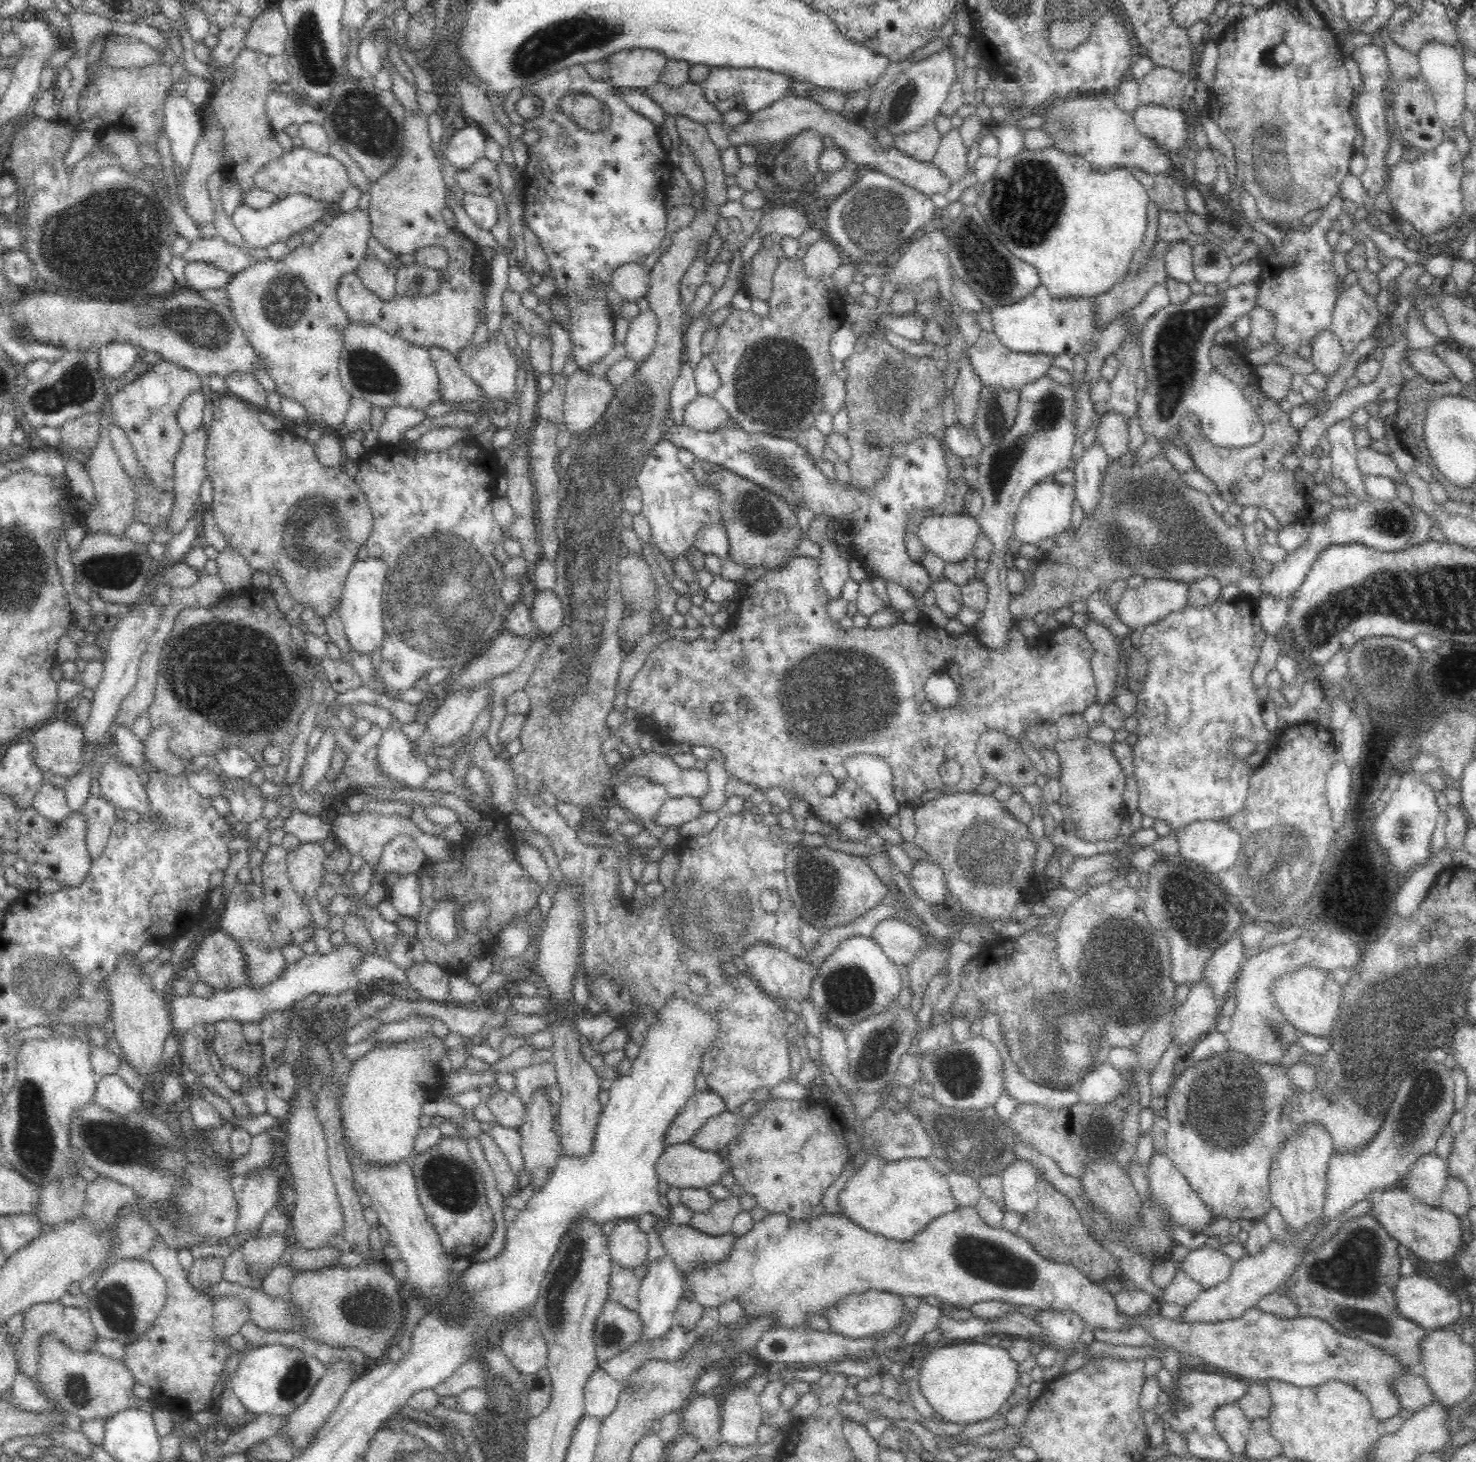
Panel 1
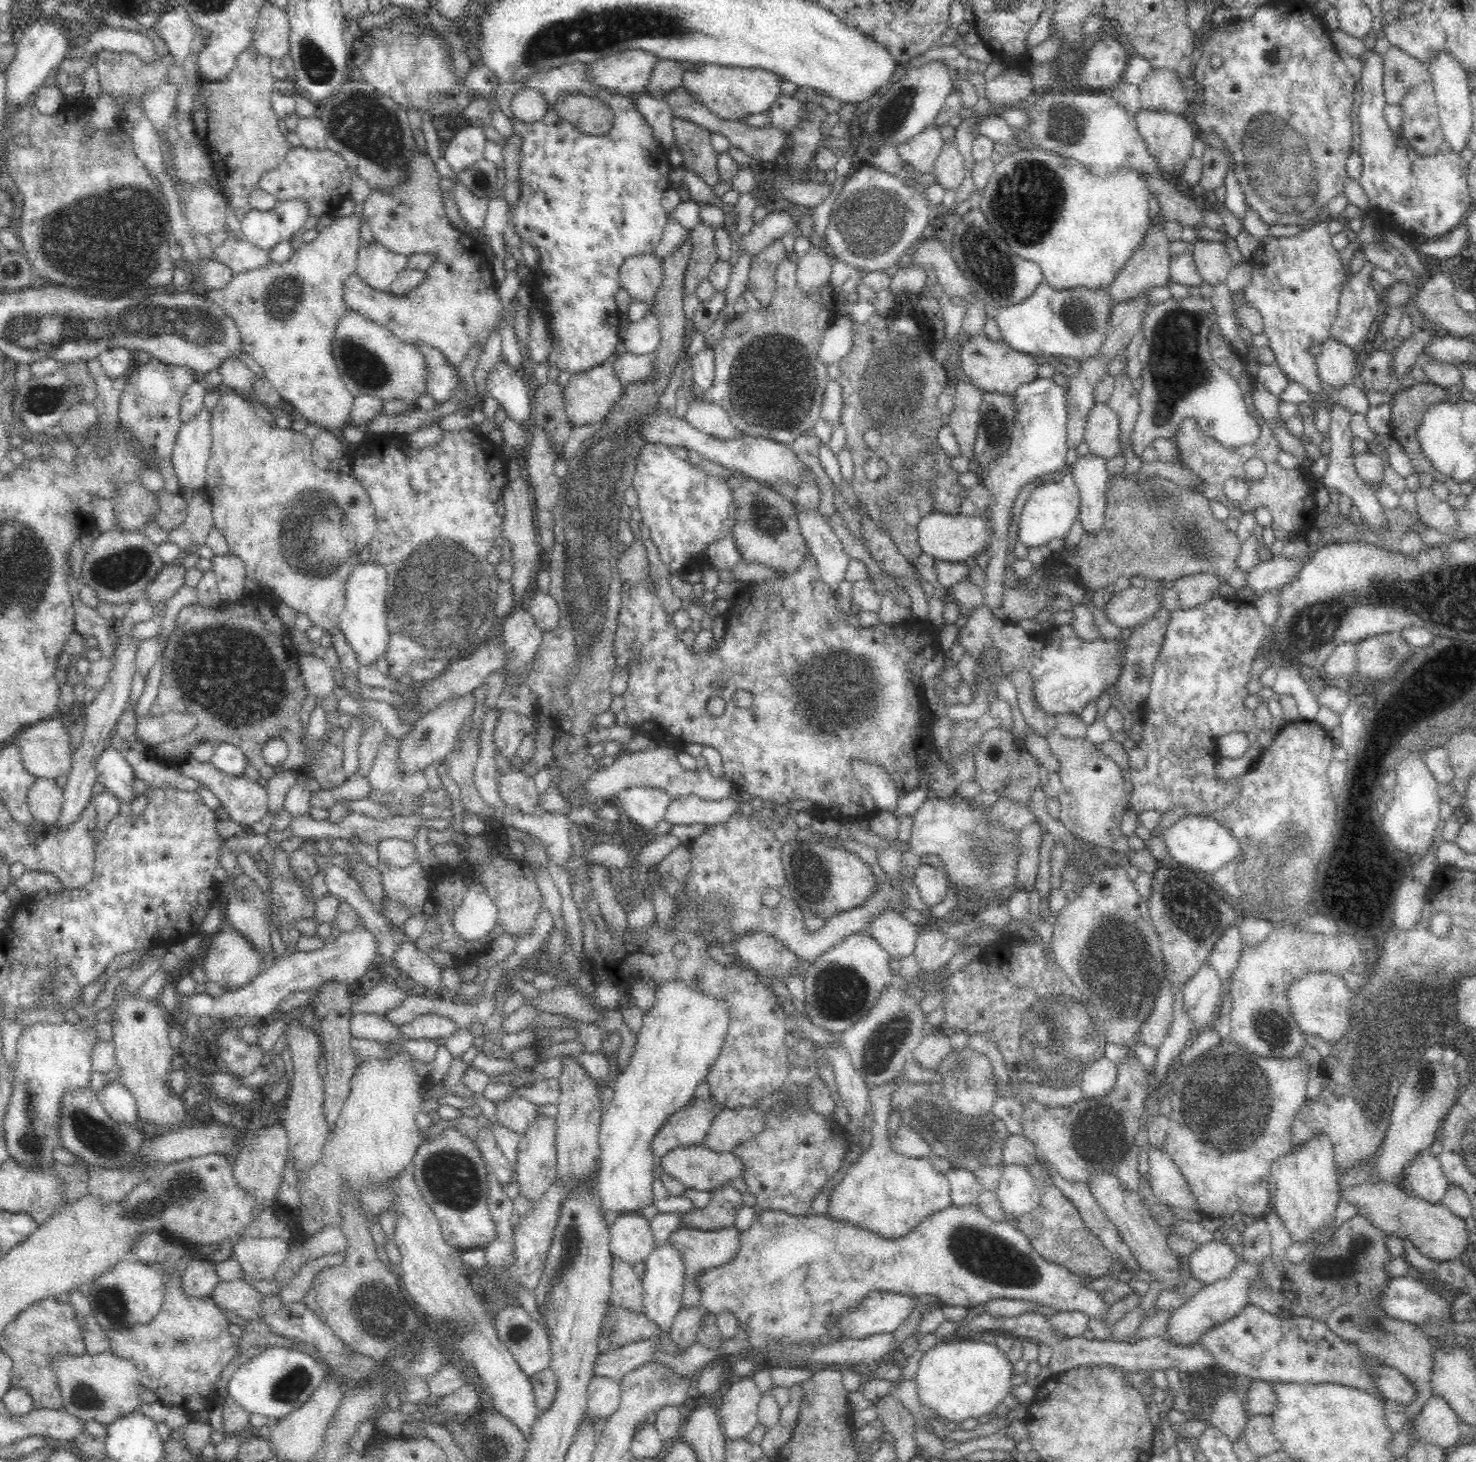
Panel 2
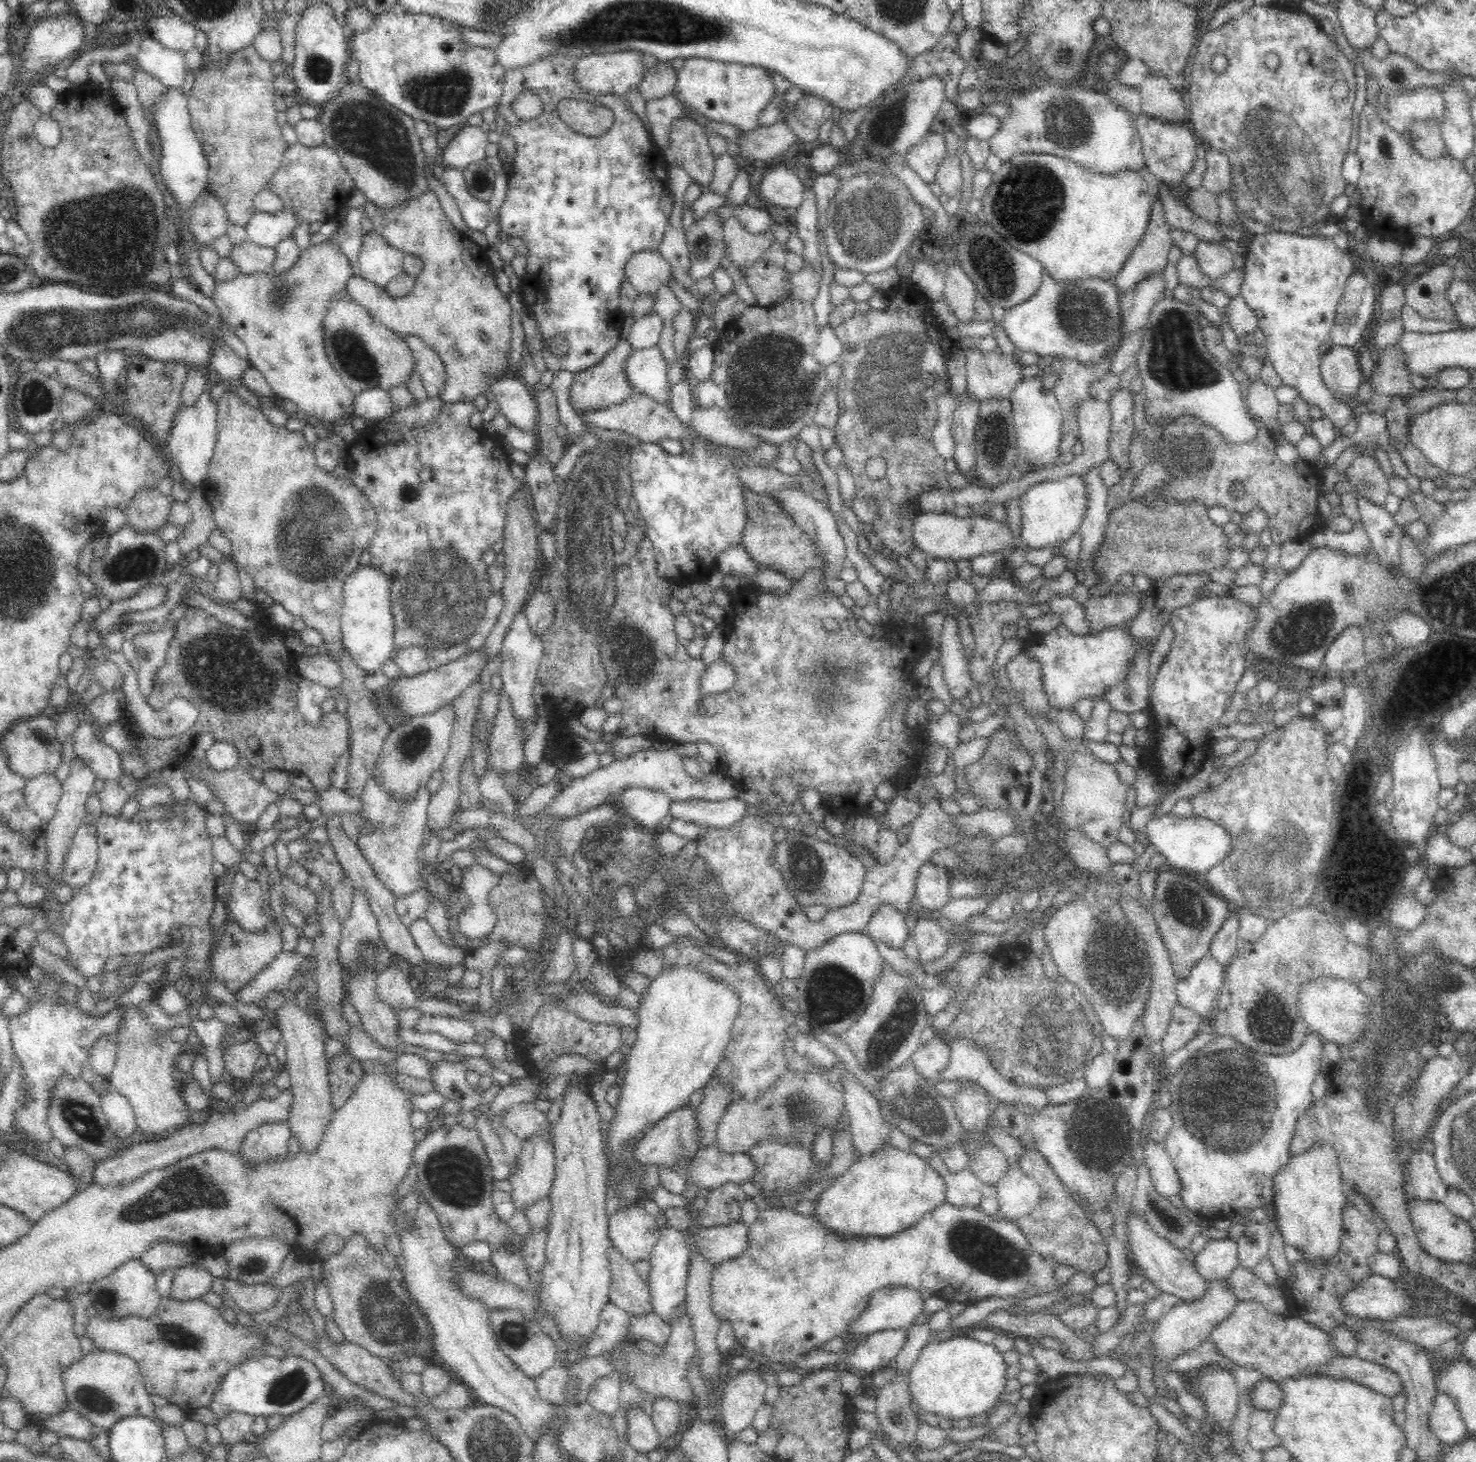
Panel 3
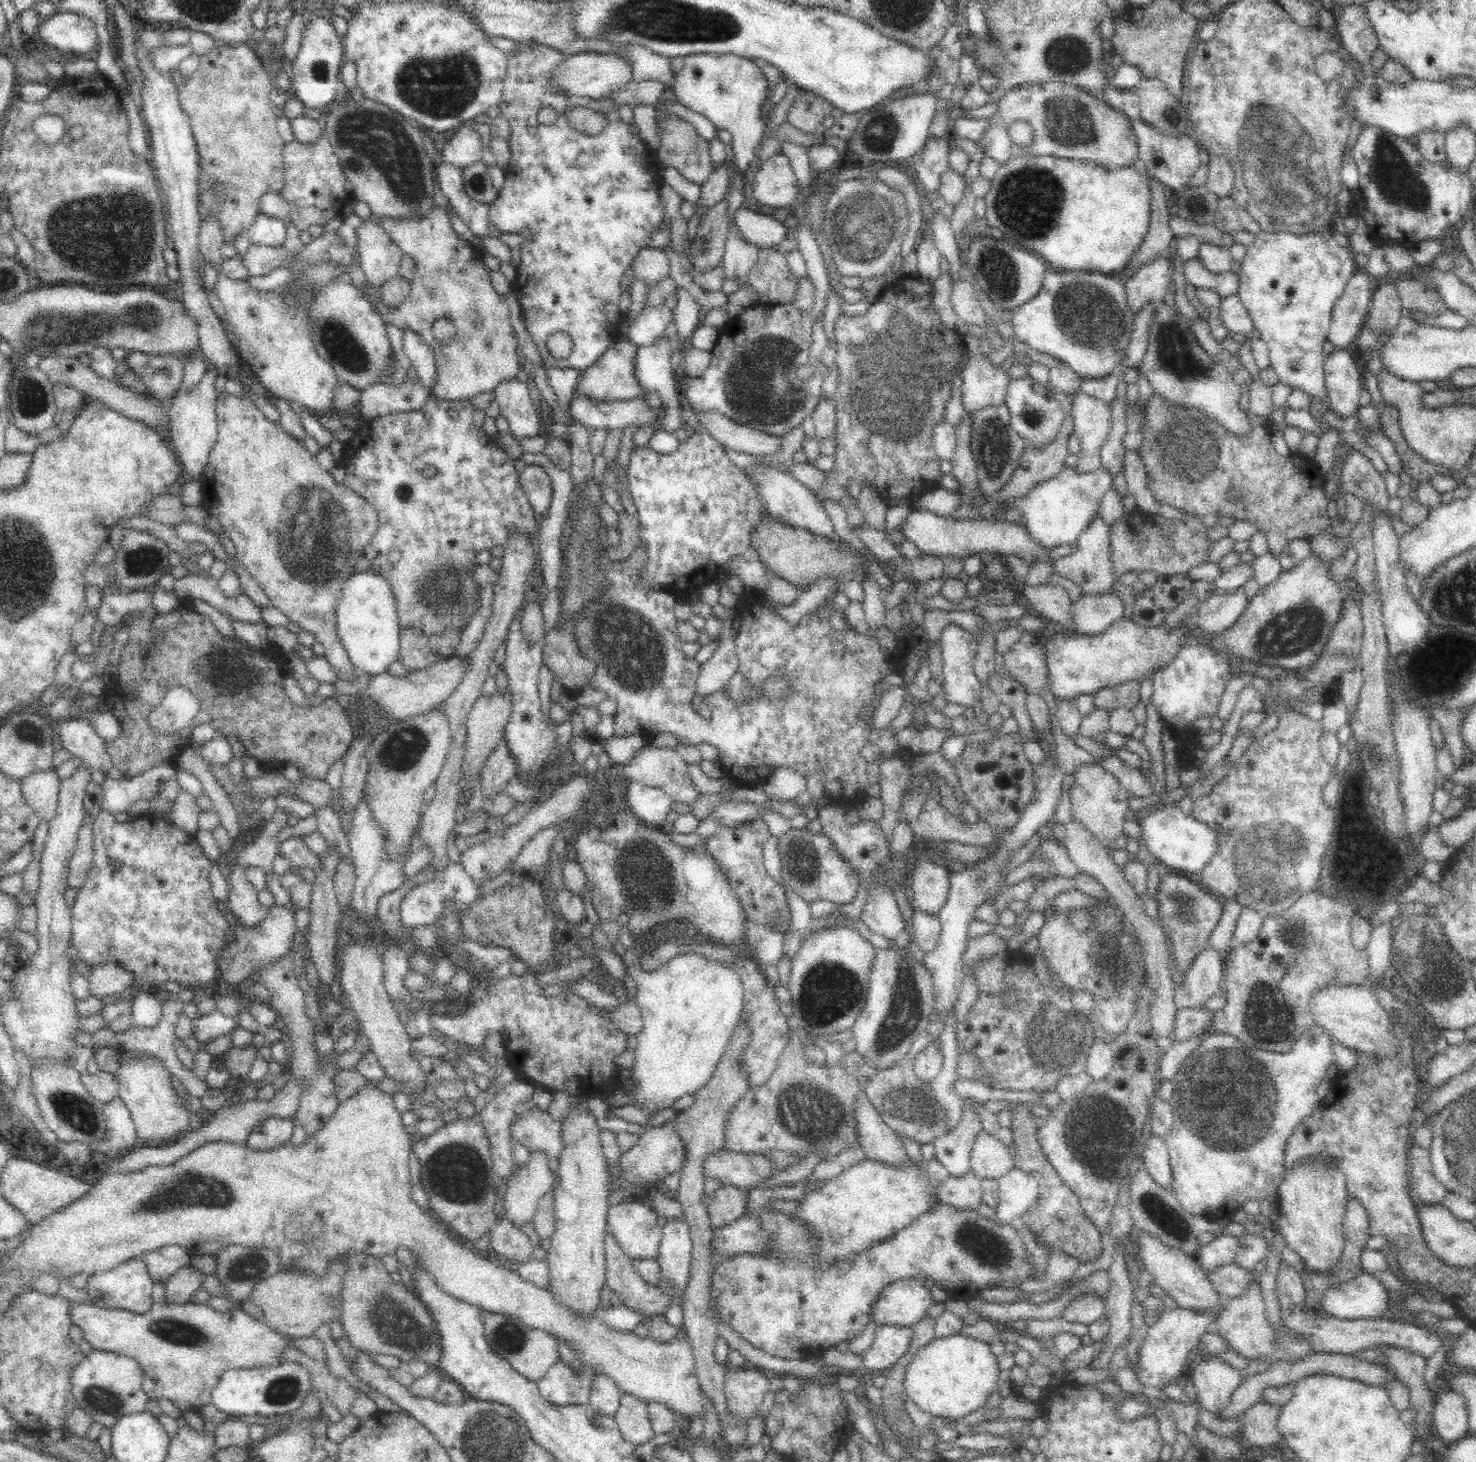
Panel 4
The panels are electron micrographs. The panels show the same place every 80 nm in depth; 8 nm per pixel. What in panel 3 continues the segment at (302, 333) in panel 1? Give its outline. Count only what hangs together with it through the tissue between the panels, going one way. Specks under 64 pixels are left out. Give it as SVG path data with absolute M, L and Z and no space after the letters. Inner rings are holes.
M345 221L337 222L333 234L328 239L300 250L298 260L288 272L276 274L268 268L264 272L254 274L240 273L234 280L216 283L210 296L226 324L234 329L236 336L244 342L250 359L248 364L266 377L276 397L297 405L298 415L328 429L339 422L347 421L346 414L353 410L356 398L341 382L326 353L326 313L332 303L341 299L341 292L345 290L346 283L354 274L350 259L340 249L334 237L339 235L345 226Z

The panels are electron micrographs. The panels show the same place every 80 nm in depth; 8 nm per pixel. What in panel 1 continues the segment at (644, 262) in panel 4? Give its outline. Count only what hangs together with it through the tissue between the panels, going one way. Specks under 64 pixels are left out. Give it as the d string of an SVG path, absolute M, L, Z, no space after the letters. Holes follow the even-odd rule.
M632 261L630 264L619 266L610 274L610 287L622 301L634 303L638 298L646 297L650 282L651 270Z

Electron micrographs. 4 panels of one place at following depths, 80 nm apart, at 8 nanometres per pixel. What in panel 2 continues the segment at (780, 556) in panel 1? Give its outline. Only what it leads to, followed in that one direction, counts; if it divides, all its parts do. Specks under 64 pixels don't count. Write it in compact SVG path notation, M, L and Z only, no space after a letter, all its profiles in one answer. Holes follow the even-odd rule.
M738 475L727 477L726 487L736 505L731 535L742 560L748 564L763 564L784 574L794 572L810 552L791 499L766 484Z

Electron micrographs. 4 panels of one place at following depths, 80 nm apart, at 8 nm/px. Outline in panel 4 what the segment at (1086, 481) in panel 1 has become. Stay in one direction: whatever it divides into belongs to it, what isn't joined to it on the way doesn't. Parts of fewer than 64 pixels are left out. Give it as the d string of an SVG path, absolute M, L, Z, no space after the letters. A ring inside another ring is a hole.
M1098 502L1098 510L1096 510L1094 518L1078 536L1075 551L1067 557L1052 560L1052 573L1061 574L1068 580L1072 580L1074 584L1082 588L1083 595L1106 595L1110 593L1112 584L1115 582L1112 569L1110 569L1110 557L1108 557L1110 525L1103 520L1099 504L1100 502Z

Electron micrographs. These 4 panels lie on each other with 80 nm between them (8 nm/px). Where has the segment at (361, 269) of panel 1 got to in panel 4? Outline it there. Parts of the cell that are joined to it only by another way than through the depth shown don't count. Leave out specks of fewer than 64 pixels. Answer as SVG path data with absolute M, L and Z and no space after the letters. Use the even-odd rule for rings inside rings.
M374 218L363 221L357 228L359 261L366 282L381 287L385 282L399 276L403 252L390 241L388 233Z

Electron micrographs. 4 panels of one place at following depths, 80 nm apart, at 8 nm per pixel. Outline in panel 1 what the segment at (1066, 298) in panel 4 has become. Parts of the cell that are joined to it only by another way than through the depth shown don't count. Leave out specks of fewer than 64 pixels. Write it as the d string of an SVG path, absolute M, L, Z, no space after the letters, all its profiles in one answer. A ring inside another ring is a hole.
M1044 285L1016 304L991 310L992 329L1000 343L1011 352L1074 357L1095 335L1092 299L1052 299Z

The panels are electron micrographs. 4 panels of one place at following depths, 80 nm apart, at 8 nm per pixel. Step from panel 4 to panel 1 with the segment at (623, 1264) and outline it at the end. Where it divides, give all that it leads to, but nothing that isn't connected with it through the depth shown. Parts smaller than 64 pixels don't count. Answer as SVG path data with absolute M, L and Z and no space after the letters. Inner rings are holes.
M616 1264L612 1265L607 1299L624 1306L631 1312L637 1312L640 1288L641 1281L636 1279L632 1271Z

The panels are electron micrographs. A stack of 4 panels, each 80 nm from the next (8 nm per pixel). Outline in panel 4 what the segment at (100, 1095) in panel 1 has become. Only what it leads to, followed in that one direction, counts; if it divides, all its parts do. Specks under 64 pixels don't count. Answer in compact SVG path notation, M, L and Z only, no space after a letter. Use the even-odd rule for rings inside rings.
M120 1097L114 1098L104 1103L102 1110L105 1116L105 1138L92 1151L114 1156L137 1146L135 1124L124 1101Z

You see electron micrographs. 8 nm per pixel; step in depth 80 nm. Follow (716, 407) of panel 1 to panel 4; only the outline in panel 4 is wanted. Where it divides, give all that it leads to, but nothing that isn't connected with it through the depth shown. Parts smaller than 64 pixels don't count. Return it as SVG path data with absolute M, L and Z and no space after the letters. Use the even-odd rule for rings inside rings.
M717 410L695 412L702 432L717 440L726 450L753 455L773 455L780 448L782 438L768 435L736 423Z

